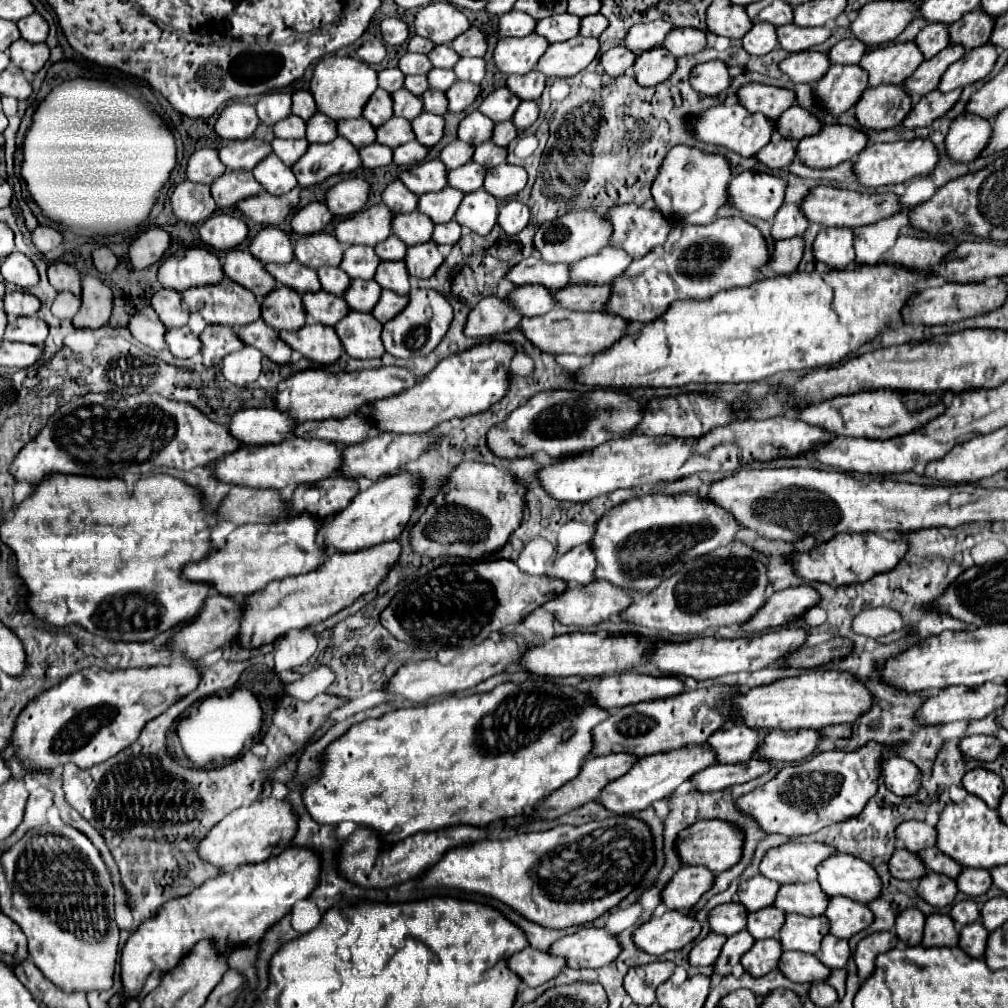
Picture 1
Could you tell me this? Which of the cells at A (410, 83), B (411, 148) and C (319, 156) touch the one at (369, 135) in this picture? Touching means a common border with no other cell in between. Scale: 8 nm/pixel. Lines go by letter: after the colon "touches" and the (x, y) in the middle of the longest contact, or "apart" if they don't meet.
A: apart
B: apart
C: touches (349, 141)

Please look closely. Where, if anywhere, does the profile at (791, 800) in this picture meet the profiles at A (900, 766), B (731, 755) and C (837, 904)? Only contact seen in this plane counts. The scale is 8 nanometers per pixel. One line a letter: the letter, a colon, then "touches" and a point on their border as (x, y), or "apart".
A: touches (880, 768)
B: apart
C: apart

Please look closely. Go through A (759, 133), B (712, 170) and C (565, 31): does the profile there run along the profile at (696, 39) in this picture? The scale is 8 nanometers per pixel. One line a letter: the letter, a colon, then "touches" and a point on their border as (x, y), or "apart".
A: apart
B: apart
C: apart

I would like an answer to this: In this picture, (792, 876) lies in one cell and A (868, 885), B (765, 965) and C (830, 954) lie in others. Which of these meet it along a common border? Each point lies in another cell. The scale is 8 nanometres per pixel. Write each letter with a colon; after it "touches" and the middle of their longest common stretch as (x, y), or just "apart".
A: touches (820, 862)
B: apart
C: apart

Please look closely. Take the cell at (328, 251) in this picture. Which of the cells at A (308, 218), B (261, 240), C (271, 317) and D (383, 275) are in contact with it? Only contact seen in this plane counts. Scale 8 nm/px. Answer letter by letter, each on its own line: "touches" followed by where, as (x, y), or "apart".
A: touches (311, 233)
B: touches (293, 251)
C: apart
D: apart

